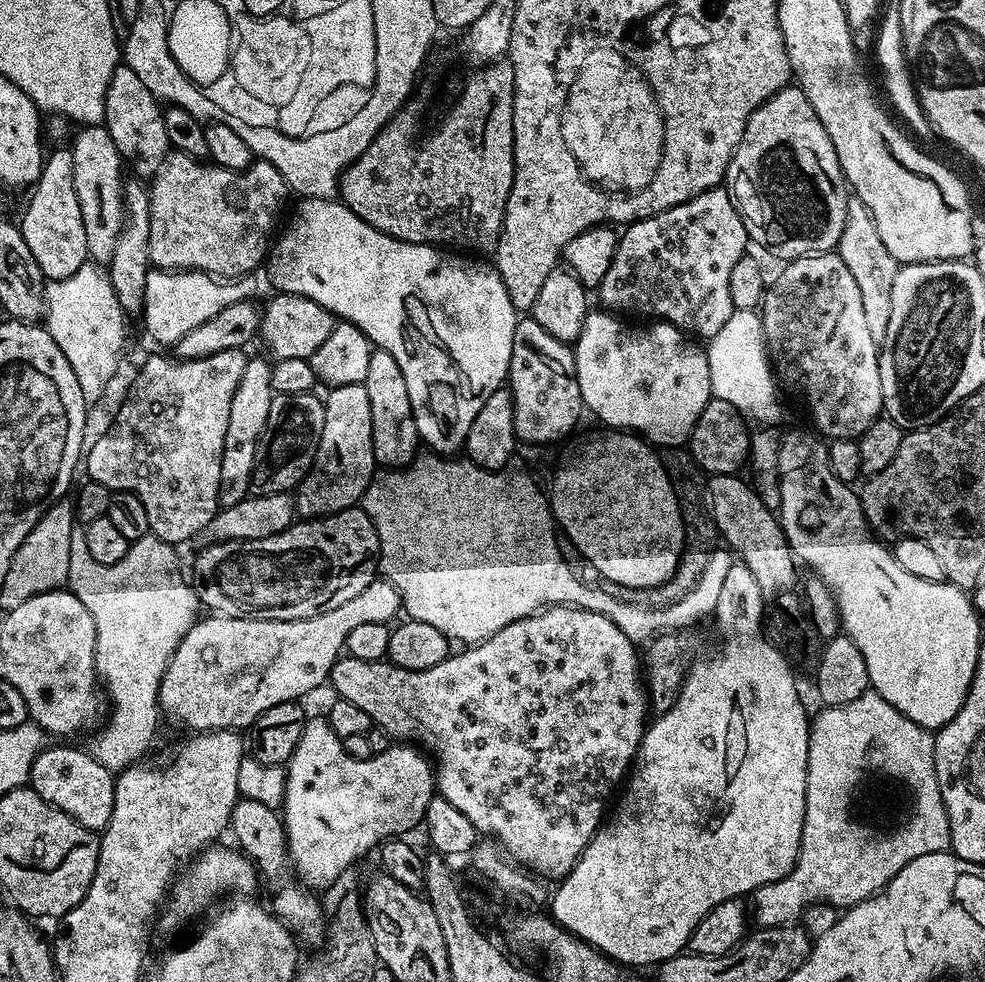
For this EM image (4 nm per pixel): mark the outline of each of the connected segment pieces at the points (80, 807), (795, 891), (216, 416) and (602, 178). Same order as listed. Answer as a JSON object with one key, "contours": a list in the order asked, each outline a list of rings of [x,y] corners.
{"contours":[[[[49,746],[34,758],[34,766],[28,775],[31,788],[47,804],[54,805],[83,828],[102,830],[110,822],[114,810],[114,773],[106,770],[102,762],[92,757],[91,751],[80,748],[55,748]]],[[[869,690],[862,694],[862,698],[854,698],[846,706],[824,706],[819,709],[817,716],[813,715],[810,720],[808,733],[808,769],[806,770],[806,810],[804,811],[804,825],[802,826],[802,842],[800,843],[800,856],[796,864],[778,882],[770,882],[762,886],[750,896],[750,908],[754,913],[754,920],[760,928],[783,928],[791,925],[800,916],[800,911],[807,904],[833,904],[839,910],[853,908],[871,896],[881,892],[888,883],[906,866],[906,862],[914,862],[914,858],[922,858],[922,854],[938,854],[949,851],[952,847],[950,842],[950,822],[946,818],[946,806],[942,802],[942,790],[938,790],[938,774],[934,770],[934,746],[936,745],[933,733],[929,729],[918,726],[906,718],[886,698],[882,698],[875,690]]],[[[231,348],[197,360],[150,357],[133,378],[128,397],[121,402],[112,425],[93,444],[91,441],[87,449],[87,479],[106,486],[112,493],[132,492],[142,498],[146,518],[150,518],[148,531],[162,538],[162,542],[180,546],[195,532],[203,533],[221,507],[222,442],[226,438],[226,422],[230,422],[234,390],[238,390],[242,370],[246,370],[249,362],[249,357],[244,355],[241,349]]],[[[596,48],[583,59],[564,104],[560,129],[580,169],[598,186],[613,191],[636,191],[648,185],[657,173],[664,150],[664,117],[643,73],[613,48]]]]}

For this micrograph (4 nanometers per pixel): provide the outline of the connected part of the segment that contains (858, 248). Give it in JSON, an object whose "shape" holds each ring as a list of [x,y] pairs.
{"shape":[[[849,199],[846,206],[846,226],[842,226],[842,238],[838,245],[838,254],[842,262],[850,269],[854,283],[862,294],[866,323],[870,330],[870,338],[879,346],[884,343],[886,326],[890,326],[890,298],[894,290],[894,278],[898,262],[878,234],[878,226],[874,226],[872,212],[860,200]]]}

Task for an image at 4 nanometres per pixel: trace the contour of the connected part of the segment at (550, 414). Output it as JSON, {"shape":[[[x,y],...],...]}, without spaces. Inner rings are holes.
{"shape":[[[531,318],[516,321],[506,386],[514,398],[516,439],[528,446],[562,439],[579,422],[580,412],[585,411],[582,390],[578,390],[575,351]]]}

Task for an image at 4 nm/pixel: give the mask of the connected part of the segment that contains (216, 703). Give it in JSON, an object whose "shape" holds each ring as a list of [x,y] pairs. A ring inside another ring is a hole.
{"shape":[[[377,578],[370,582],[370,586],[366,586],[366,590],[362,590],[362,594],[354,594],[350,602],[334,606],[334,610],[326,610],[326,614],[314,614],[314,618],[243,620],[219,614],[205,615],[197,619],[186,638],[178,642],[178,650],[174,650],[166,666],[166,674],[160,687],[161,713],[167,719],[169,716],[172,720],[181,720],[186,727],[192,728],[188,730],[193,733],[227,728],[251,729],[258,717],[270,710],[270,706],[303,701],[303,696],[310,695],[323,680],[325,683],[331,677],[332,667],[338,657],[345,651],[344,643],[354,626],[362,626],[365,622],[391,625],[401,612],[399,590],[388,580]]]}

